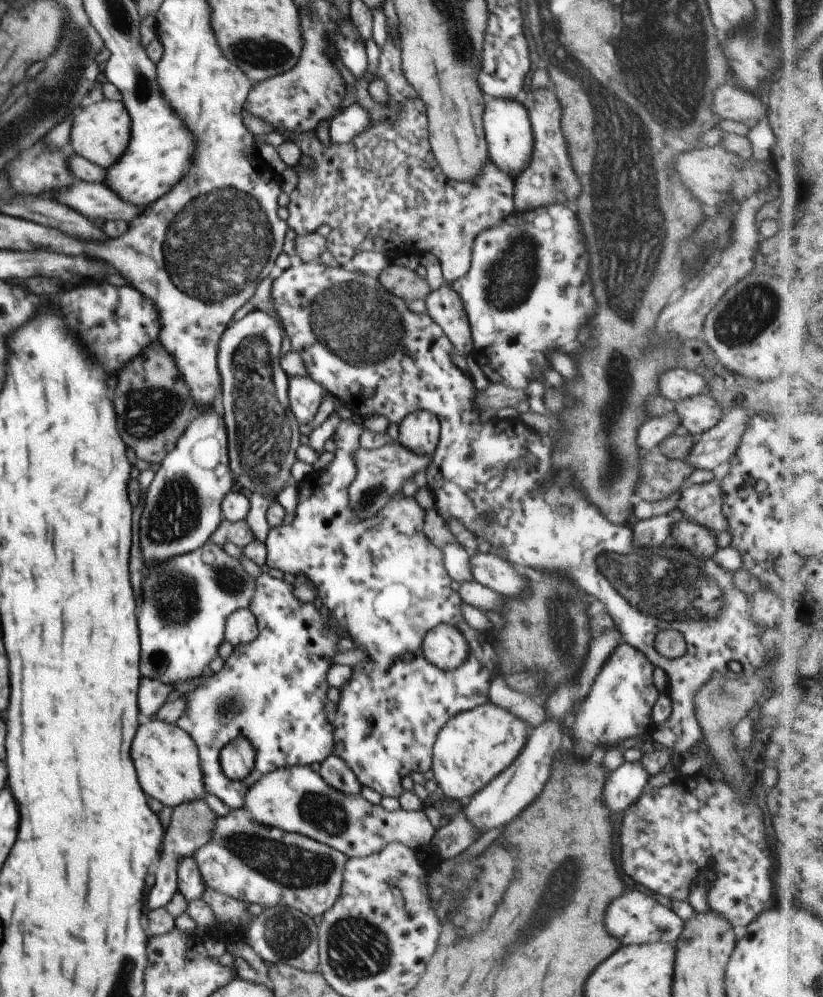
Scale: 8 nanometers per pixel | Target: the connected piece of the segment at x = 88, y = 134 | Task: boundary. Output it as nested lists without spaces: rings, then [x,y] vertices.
[[[103,99],[95,103],[89,101],[74,114],[69,139],[74,153],[107,169],[124,154],[130,137],[131,118],[124,103]]]

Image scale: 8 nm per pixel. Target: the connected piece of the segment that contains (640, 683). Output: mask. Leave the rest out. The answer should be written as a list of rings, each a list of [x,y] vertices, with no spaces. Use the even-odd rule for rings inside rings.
[[[620,643],[604,663],[590,694],[576,710],[576,720],[572,726],[574,754],[580,758],[590,756],[598,748],[614,746],[628,738],[636,738],[651,733],[655,727],[651,714],[660,696],[654,685],[655,666],[642,651],[628,643]]]

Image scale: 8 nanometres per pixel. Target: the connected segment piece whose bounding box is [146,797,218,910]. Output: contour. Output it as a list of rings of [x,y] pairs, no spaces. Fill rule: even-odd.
[[[205,797],[194,799],[175,806],[172,810],[171,821],[165,829],[159,858],[153,872],[155,884],[150,890],[146,910],[165,907],[179,890],[177,870],[183,858],[193,857],[197,850],[209,844],[211,834],[216,828],[218,816],[208,807]]]

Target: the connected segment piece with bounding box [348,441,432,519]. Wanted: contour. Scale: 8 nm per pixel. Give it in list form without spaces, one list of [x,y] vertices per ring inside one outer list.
[[[392,441],[377,449],[358,447],[353,456],[356,458],[357,477],[349,486],[349,501],[352,510],[361,518],[372,518],[381,508],[387,505],[390,497],[402,489],[406,480],[417,472],[426,470],[432,455],[419,455],[398,441]]]

